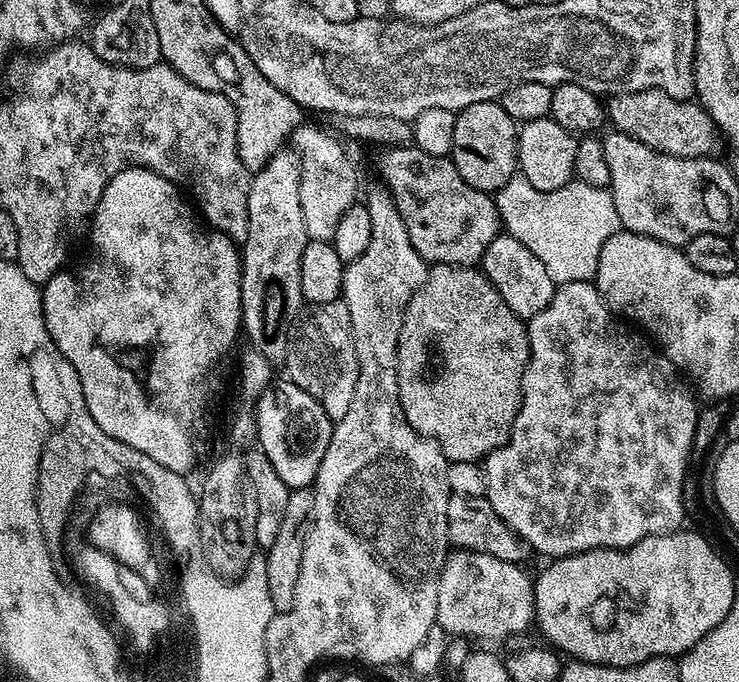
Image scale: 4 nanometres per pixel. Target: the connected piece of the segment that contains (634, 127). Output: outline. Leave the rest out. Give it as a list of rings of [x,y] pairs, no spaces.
[[[660,88],[617,92],[607,97],[606,120],[609,125],[612,124],[611,127],[615,131],[626,134],[667,156],[677,156],[687,160],[715,157],[716,151],[719,148],[721,151],[722,148],[719,128],[699,103],[684,99],[666,94]]]

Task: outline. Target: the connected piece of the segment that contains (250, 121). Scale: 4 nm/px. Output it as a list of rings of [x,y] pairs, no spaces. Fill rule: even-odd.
[[[261,72],[250,78],[241,92],[235,92],[232,104],[238,118],[238,158],[252,174],[264,168],[268,159],[281,151],[292,133],[305,123],[305,109],[294,98],[282,94]]]

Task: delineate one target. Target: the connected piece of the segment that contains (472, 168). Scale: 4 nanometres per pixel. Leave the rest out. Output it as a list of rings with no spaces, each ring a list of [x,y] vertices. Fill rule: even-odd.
[[[495,99],[474,102],[474,106],[466,106],[456,113],[451,162],[465,182],[474,186],[474,190],[495,194],[517,175],[517,135],[518,121],[510,118],[510,114],[506,114],[506,110],[502,110],[502,106]]]

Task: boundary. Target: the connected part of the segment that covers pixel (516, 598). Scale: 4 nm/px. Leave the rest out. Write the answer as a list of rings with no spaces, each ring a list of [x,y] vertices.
[[[456,550],[445,559],[436,580],[438,598],[436,599],[436,624],[441,633],[453,636],[469,636],[472,640],[508,640],[519,632],[533,627],[536,619],[534,602],[534,580],[523,572],[520,564],[510,564],[496,559],[490,554]]]

